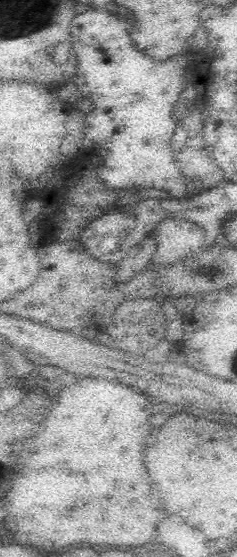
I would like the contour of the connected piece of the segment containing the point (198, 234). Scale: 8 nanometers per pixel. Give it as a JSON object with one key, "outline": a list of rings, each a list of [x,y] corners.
{"outline":[[[177,216],[162,218],[146,237],[156,241],[156,248],[149,262],[152,269],[174,264],[201,251],[205,246],[205,232],[200,226]]]}

